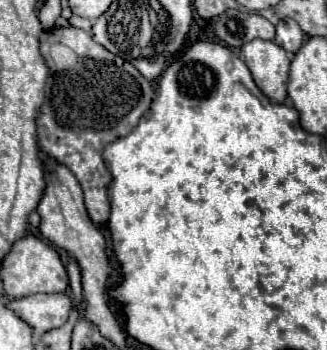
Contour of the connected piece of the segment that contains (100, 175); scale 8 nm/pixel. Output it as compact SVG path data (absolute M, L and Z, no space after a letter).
M72 26L44 30L40 36L40 54L50 68L46 98L40 106L40 116L36 118L40 146L46 154L74 172L82 186L90 220L94 224L104 224L110 216L106 186L112 176L102 162L102 150L112 140L126 136L134 124L138 124L152 102L152 84L128 60L94 44L90 32Z

